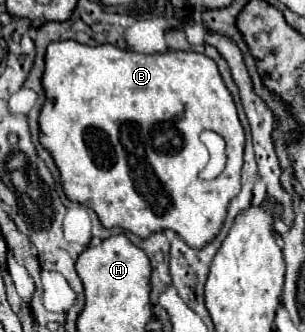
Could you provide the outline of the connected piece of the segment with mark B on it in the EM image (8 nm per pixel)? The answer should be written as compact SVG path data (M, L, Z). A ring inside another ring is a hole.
M57 41L47 47L43 89L47 101L39 115L39 137L41 145L53 155L61 171L63 191L71 201L87 203L99 215L103 227L129 229L139 237L171 229L189 247L205 247L217 237L227 217L229 201L241 189L239 173L243 167L245 131L233 95L213 59L197 51L145 55L109 43L87 47L77 41ZM205 129L225 139L227 155L225 169L211 181L199 179L199 171L207 163L207 149L199 139Z

